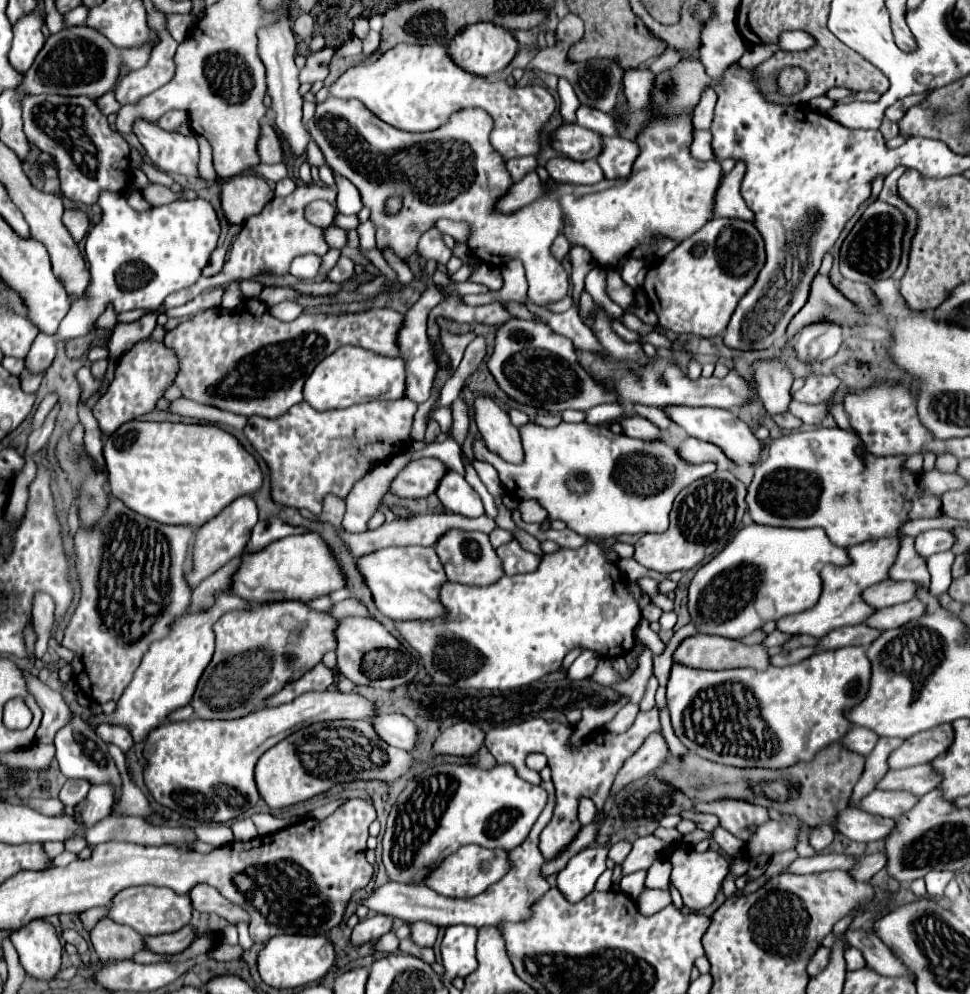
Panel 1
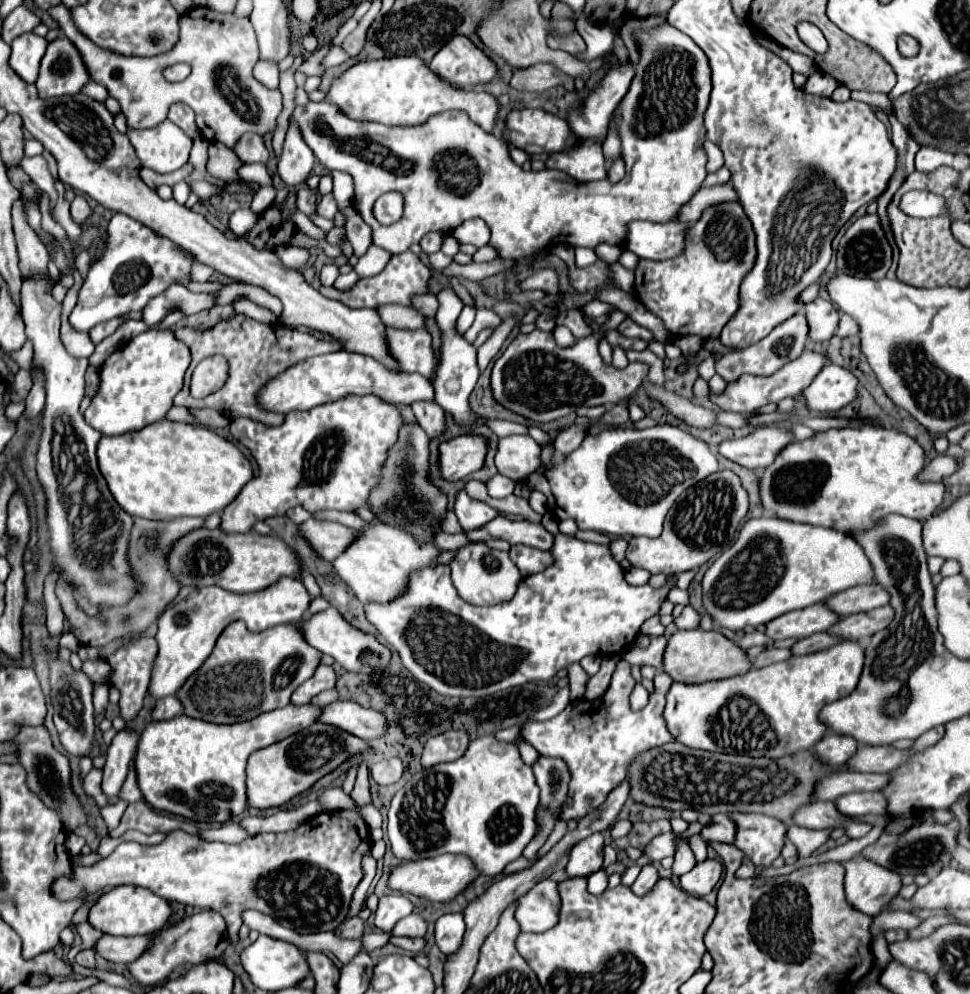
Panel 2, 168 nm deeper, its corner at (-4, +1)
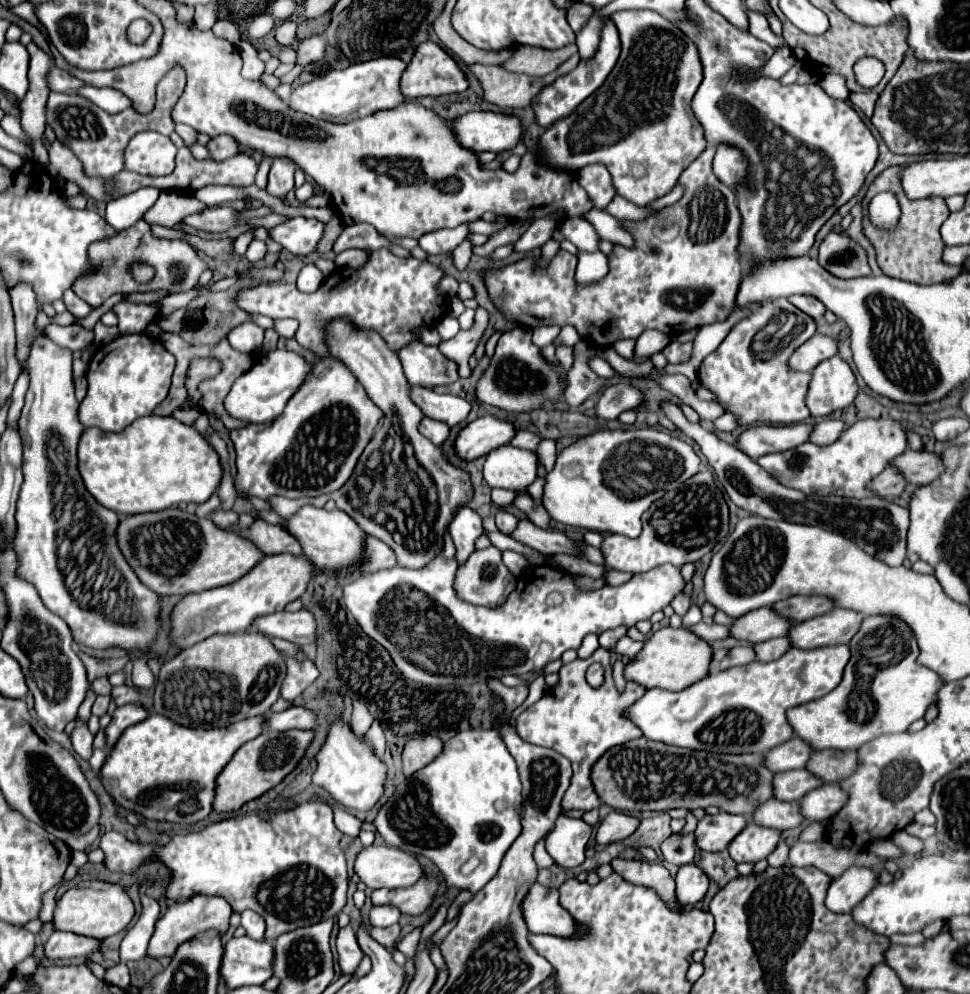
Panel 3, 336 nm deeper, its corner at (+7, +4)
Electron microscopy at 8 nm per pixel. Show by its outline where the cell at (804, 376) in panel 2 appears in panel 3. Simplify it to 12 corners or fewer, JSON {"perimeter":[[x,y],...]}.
{"perimeter":[[813,335],[789,357],[795,371],[809,373],[837,355],[837,343]]}

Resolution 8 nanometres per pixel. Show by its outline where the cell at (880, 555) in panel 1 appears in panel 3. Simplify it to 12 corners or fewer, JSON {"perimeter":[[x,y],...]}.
{"perimeter":[[771,607],[739,617],[731,637],[759,643],[783,637],[791,621]]}

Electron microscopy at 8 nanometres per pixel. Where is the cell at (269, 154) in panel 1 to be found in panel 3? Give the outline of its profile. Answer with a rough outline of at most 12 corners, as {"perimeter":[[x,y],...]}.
{"perimeter":[[219,135],[207,147],[215,161],[241,153],[231,135]]}

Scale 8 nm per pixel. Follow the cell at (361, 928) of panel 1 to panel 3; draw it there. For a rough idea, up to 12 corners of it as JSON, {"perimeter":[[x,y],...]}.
{"perimeter":[[423,877],[405,889],[375,889],[373,905],[395,905],[421,915],[433,903],[437,881]]}

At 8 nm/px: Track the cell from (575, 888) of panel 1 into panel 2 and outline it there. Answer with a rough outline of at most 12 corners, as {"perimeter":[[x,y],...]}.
{"perimeter":[[602,834],[572,846],[566,874],[590,876],[602,868]]}

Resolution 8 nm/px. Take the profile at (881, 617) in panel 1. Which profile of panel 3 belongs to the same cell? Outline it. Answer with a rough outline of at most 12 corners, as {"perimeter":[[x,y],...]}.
{"perimeter":[[837,607],[795,623],[791,645],[815,649],[849,643],[861,613]]}

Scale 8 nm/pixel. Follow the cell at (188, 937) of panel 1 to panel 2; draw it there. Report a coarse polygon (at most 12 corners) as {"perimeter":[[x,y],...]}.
{"perimeter":[[102,936],[92,950],[130,964],[152,942],[146,936]]}

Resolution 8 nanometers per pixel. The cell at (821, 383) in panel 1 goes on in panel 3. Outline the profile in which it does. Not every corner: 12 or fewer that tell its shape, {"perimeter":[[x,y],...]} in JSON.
{"perimeter":[[839,355],[815,367],[805,401],[813,417],[851,405],[855,375]]}

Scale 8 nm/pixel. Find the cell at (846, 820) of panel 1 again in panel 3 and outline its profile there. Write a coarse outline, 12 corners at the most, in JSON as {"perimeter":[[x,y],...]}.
{"perimeter":[[797,801],[759,805],[755,823],[787,831],[803,823]]}

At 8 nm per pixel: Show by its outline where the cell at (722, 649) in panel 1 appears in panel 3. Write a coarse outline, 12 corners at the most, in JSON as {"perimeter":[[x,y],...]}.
{"perimeter":[[685,627],[647,639],[625,679],[683,691],[709,675],[713,649]]}

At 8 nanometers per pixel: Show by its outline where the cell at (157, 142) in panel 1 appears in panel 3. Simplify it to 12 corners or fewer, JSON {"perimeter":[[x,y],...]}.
{"perimeter":[[155,131],[131,137],[125,169],[167,175],[177,147]]}

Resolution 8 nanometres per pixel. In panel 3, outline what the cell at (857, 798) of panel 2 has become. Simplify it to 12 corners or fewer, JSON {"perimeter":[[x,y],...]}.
{"perimeter":[[823,785],[801,799],[801,813],[811,821],[831,819],[843,809],[847,793]]}

